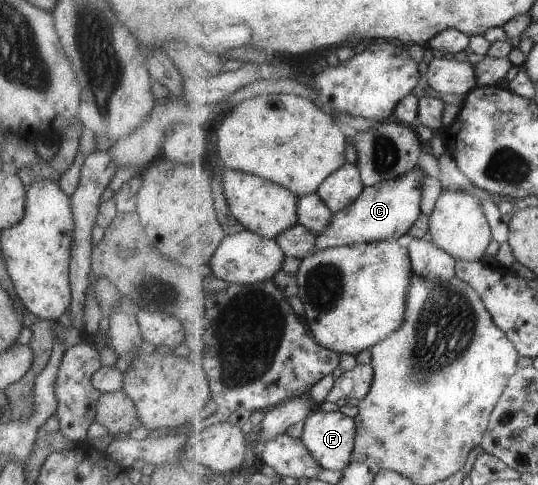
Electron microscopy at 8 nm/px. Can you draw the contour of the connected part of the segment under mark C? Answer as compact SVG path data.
M417 165L412 171L396 179L365 187L362 195L351 206L334 213L331 224L324 231L317 233L316 246L310 254L331 247L401 238L423 213L422 185L425 176Z

